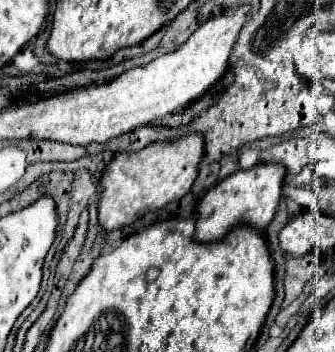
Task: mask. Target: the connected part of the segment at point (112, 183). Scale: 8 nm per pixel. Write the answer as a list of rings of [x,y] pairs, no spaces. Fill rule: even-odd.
[[[189,133],[187,137],[171,143],[153,143],[137,153],[119,153],[105,165],[101,175],[101,199],[99,199],[99,225],[105,231],[131,225],[147,211],[157,211],[167,203],[181,199],[189,193],[197,179],[197,165],[203,157],[203,135]]]

